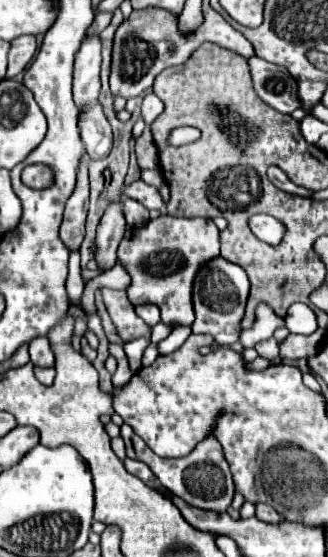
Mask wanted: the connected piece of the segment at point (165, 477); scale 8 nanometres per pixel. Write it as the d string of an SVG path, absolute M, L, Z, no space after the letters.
M130 431L128 437L124 435L124 439L128 439L130 445L134 447L136 459L146 463L152 469L152 473L160 479L160 483L170 493L184 499L188 505L204 509L204 511L226 511L230 507L232 497L234 497L234 483L232 483L232 475L230 475L230 469L228 469L228 463L224 459L220 443L212 443L210 439L204 439L186 457L164 459L164 457L158 457L136 433Z

